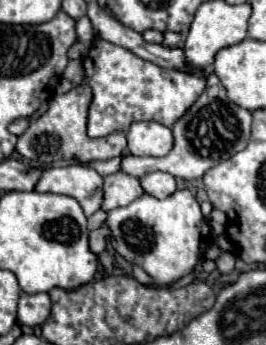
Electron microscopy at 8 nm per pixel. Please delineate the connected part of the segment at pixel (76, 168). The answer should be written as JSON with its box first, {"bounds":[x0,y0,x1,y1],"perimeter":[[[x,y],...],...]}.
{"bounds":[35,165,103,217],"perimeter":[[[83,165],[49,167],[41,171],[35,191],[69,195],[77,199],[85,215],[91,217],[99,209],[99,203],[103,201],[103,177],[95,169]]]}

